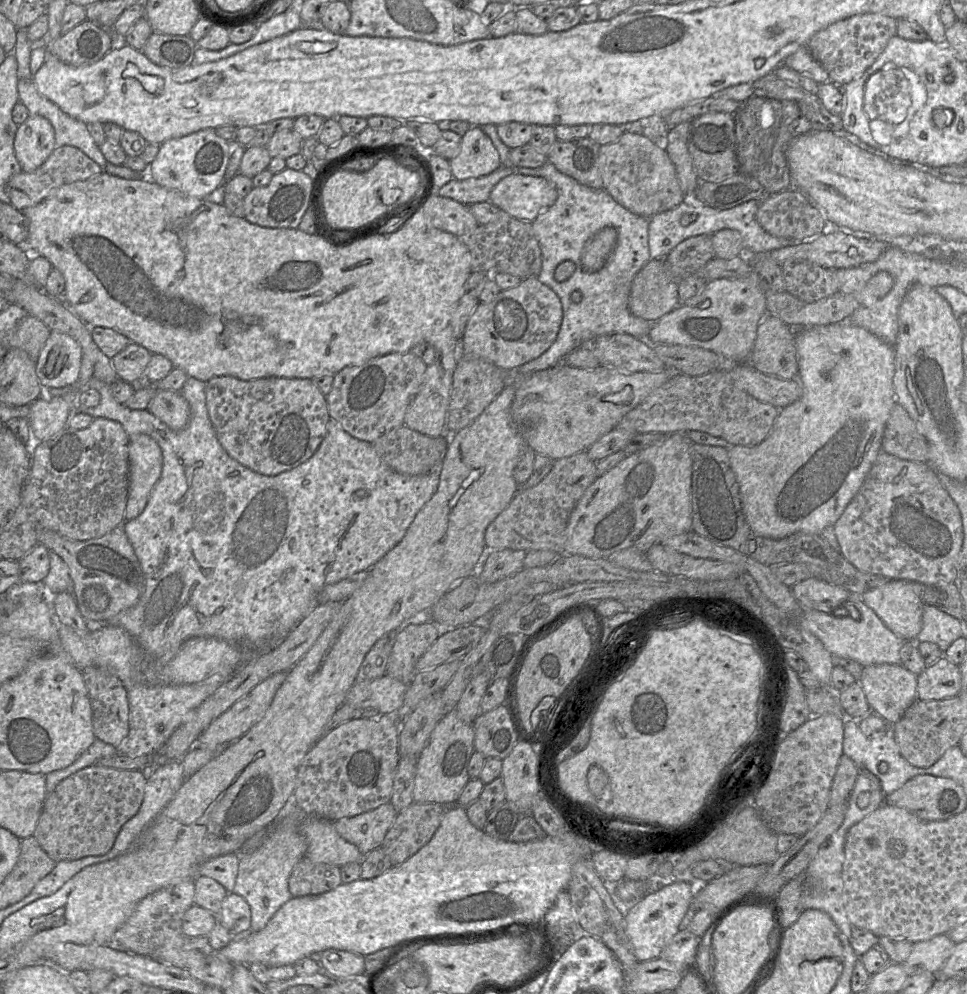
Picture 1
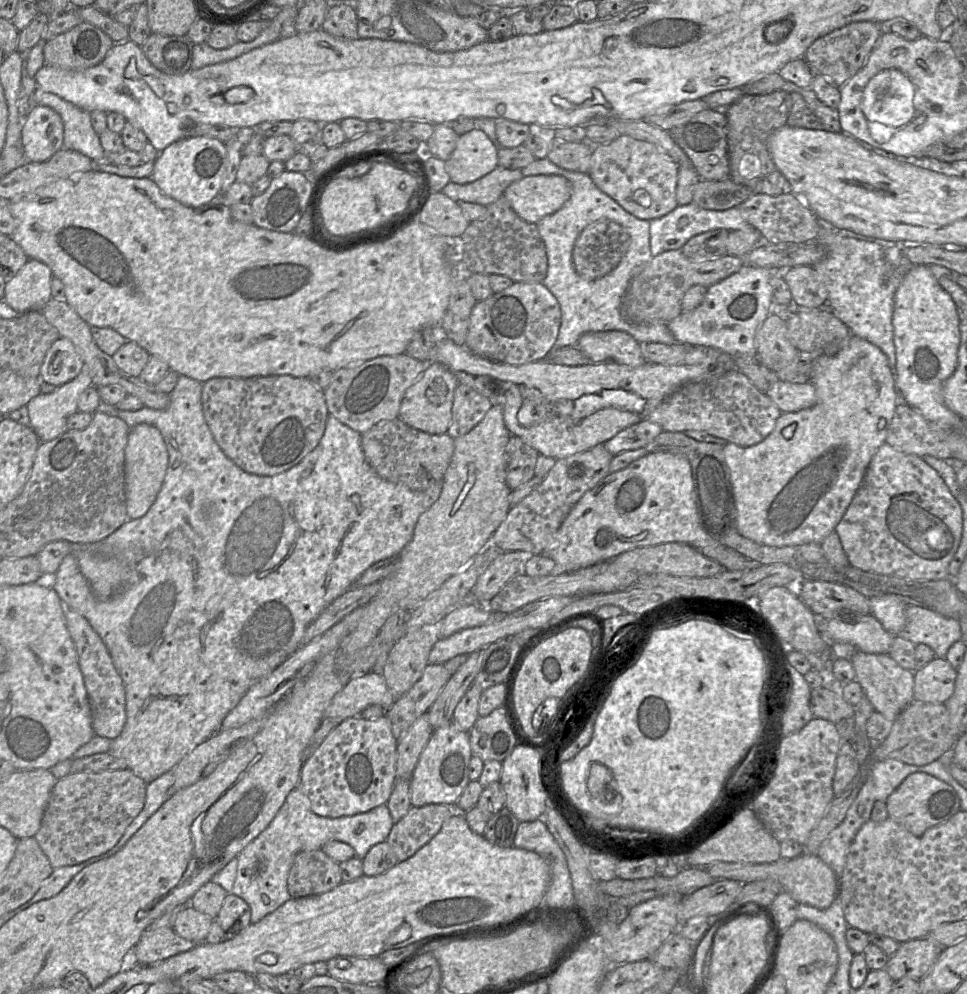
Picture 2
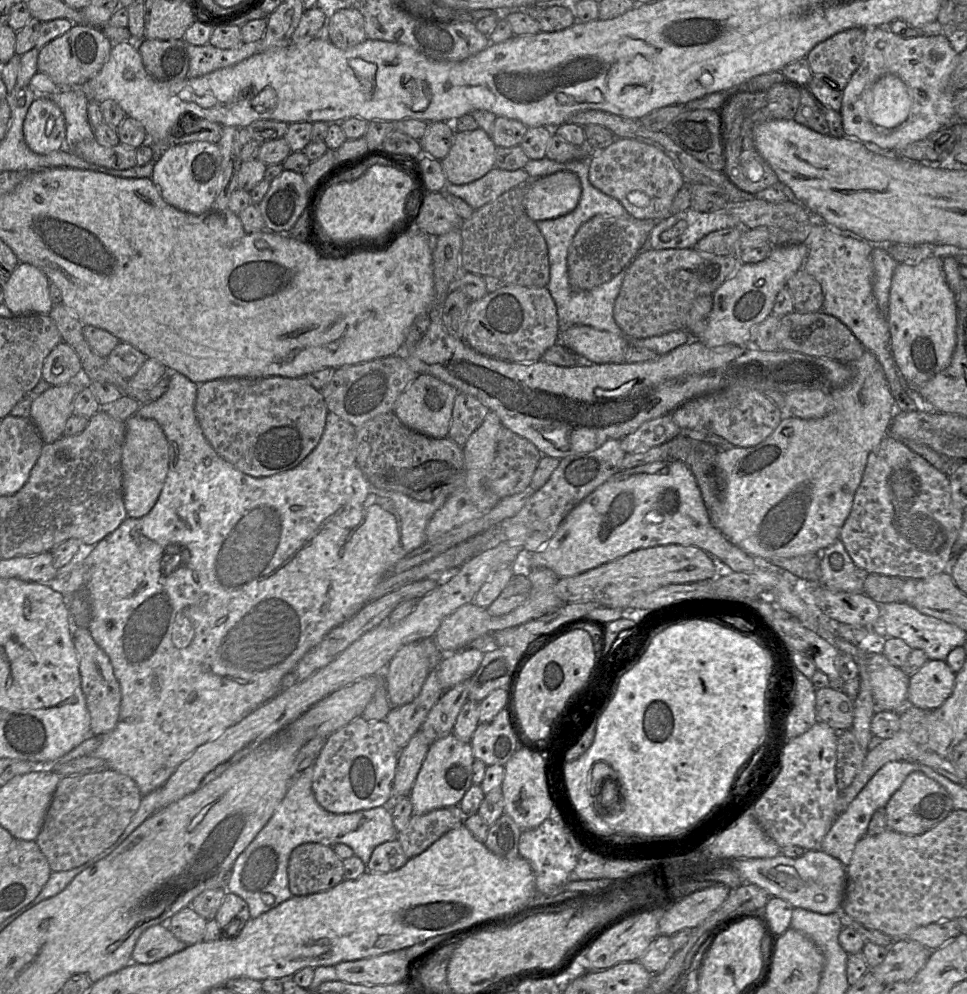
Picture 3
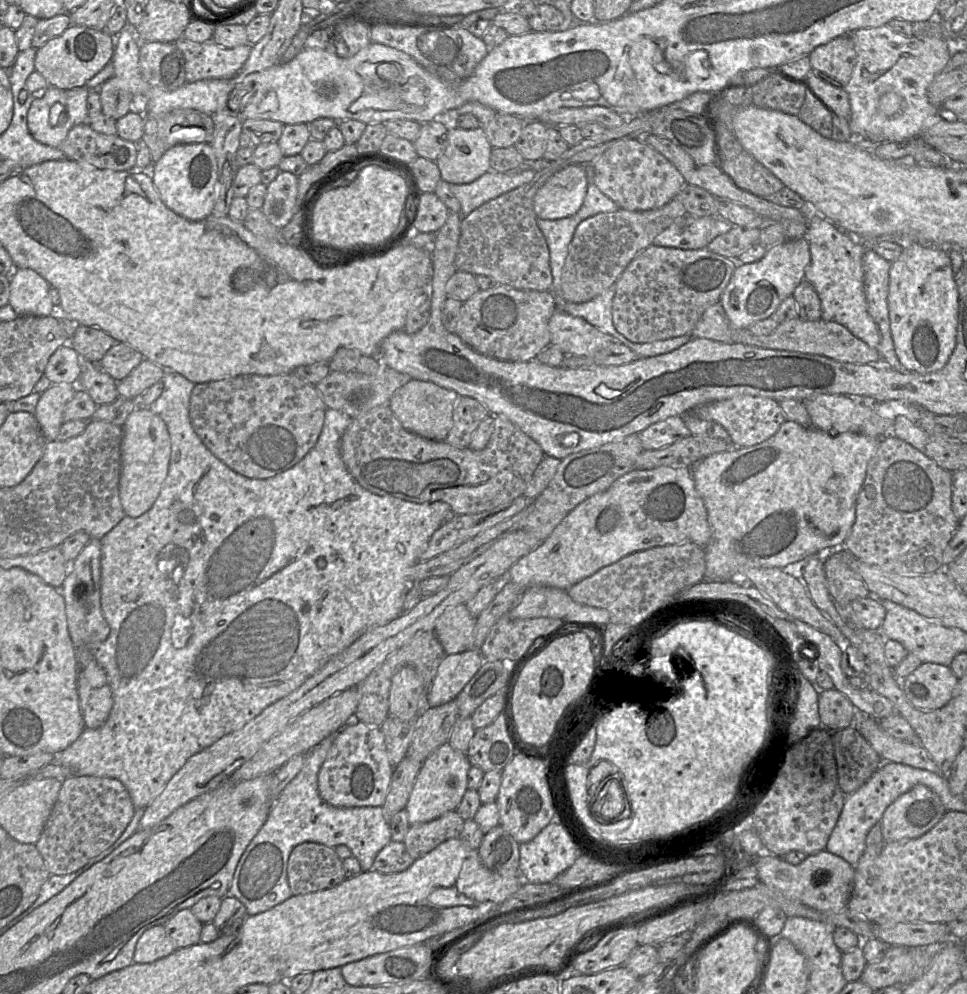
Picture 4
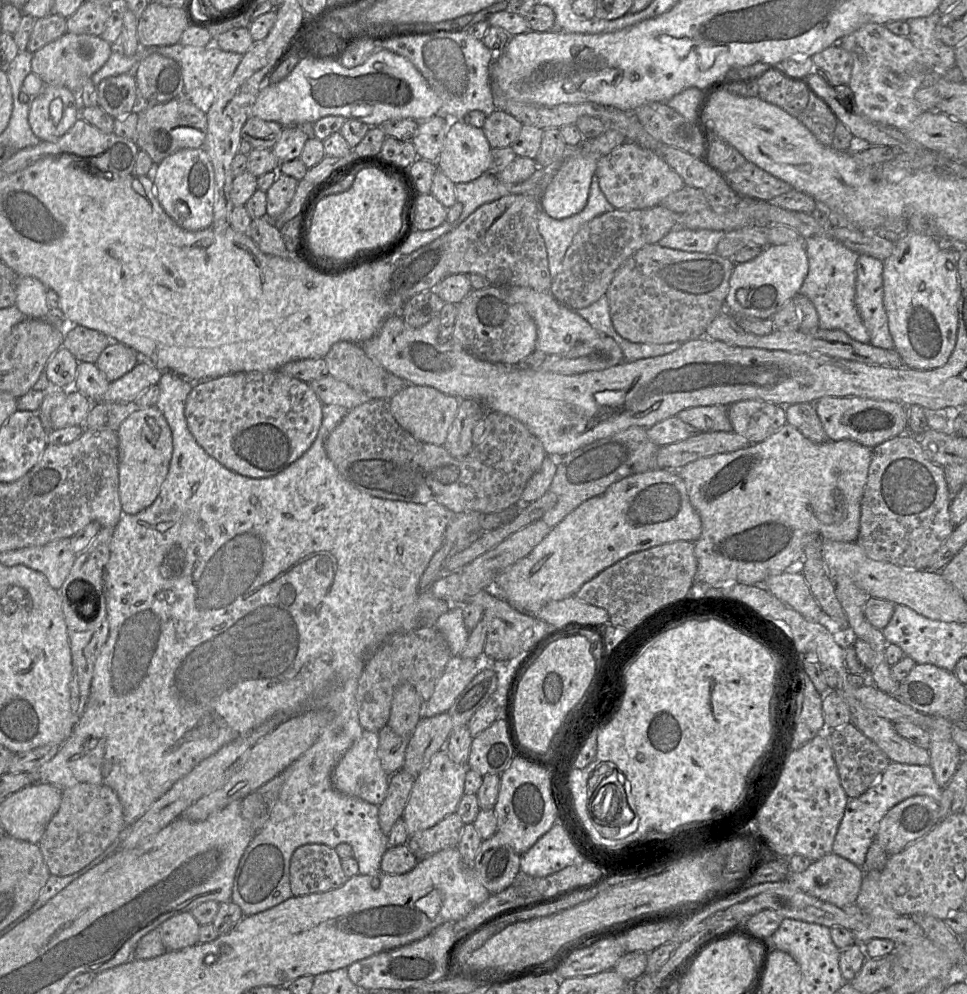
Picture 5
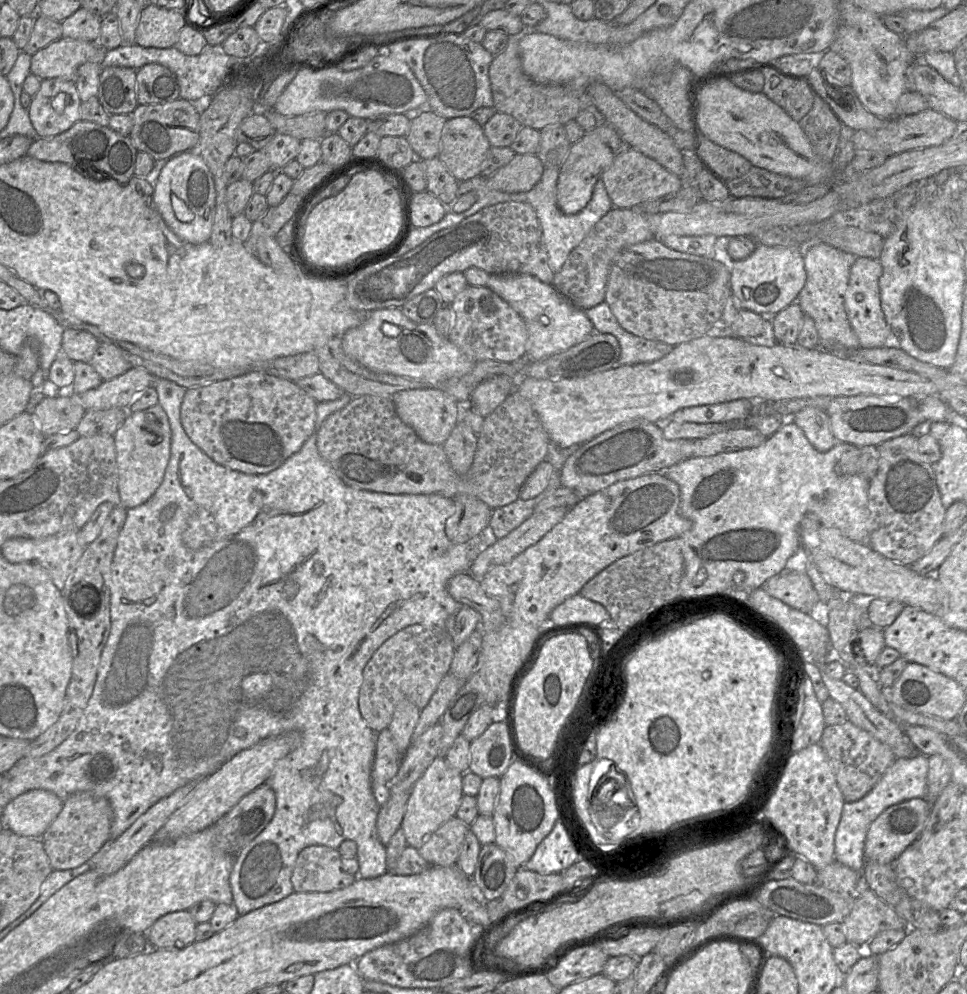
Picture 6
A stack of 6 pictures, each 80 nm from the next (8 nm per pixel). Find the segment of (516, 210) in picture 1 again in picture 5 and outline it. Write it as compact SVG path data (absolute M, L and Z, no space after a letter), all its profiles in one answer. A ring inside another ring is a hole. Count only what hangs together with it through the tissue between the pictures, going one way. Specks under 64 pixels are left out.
M582 147L570 148L561 162L561 167L548 183L540 197L540 207L554 219L564 219L581 212L588 201L592 177L597 169L600 157L597 153L589 152Z

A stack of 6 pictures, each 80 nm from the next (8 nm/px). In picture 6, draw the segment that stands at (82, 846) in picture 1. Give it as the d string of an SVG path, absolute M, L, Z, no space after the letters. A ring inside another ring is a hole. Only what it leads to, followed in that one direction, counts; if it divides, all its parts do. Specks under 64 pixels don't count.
M78 792L63 801L63 807L58 816L53 820L41 841L48 856L52 870L70 870L81 866L96 854L106 843L110 843L110 829L112 825L112 809L109 802L88 792Z

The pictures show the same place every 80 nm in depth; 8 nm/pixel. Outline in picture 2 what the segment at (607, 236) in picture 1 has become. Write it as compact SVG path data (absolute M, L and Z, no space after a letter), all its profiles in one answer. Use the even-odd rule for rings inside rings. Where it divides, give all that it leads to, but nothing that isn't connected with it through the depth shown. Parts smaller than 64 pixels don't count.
M600 219L589 224L578 236L572 252L577 274L596 280L610 273L630 245L630 236L620 224Z

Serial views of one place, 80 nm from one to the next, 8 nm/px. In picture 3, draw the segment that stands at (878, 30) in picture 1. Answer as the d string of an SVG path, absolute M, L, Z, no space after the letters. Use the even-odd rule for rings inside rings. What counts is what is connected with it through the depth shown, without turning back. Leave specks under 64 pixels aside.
M851 28L818 43L806 56L812 73L834 81L843 90L862 62L865 34L864 28Z

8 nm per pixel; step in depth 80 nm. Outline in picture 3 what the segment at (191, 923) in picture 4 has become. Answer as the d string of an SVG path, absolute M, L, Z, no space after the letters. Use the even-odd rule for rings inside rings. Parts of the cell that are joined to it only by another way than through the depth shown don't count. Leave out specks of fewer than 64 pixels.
M187 906L168 920L167 927L177 939L188 946L204 941L206 923L206 919Z

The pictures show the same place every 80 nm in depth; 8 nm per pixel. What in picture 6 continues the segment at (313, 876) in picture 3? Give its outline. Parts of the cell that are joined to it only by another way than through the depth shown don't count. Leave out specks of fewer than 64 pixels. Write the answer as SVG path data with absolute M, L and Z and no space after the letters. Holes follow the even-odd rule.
M324 845L301 850L291 876L294 892L331 892L350 886L358 876L342 870L337 849Z

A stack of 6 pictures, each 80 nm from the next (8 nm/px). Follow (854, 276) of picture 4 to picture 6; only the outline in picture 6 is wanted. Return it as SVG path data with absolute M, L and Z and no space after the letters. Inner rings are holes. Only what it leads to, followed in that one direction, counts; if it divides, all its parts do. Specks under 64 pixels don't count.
M818 243L804 250L806 282L797 298L803 316L810 316L819 335L819 347L833 354L847 355L848 350L860 347L844 307L845 293L849 283L850 269L856 256L829 244Z

